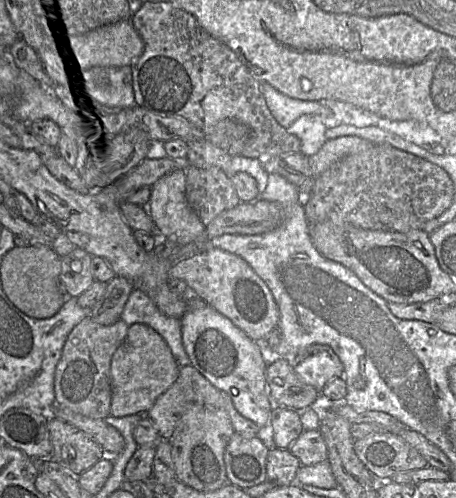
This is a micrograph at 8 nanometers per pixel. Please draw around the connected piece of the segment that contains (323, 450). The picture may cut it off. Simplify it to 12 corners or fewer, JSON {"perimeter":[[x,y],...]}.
{"perimeter":[[319,429],[304,430],[288,449],[305,466],[328,460]]}

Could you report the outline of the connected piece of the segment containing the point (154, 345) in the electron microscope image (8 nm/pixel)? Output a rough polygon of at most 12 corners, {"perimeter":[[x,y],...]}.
{"perimeter":[[130,325],[111,359],[111,416],[146,415],[179,367],[153,328]]}

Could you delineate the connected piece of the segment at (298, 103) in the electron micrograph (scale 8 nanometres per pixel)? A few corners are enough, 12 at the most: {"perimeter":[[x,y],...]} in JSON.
{"perimeter":[[268,83],[261,90],[285,129],[303,115],[334,116],[319,101],[291,98]]}

